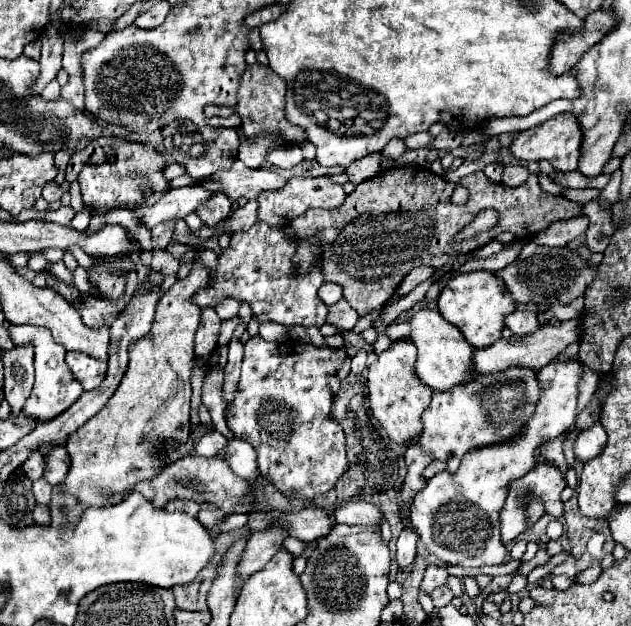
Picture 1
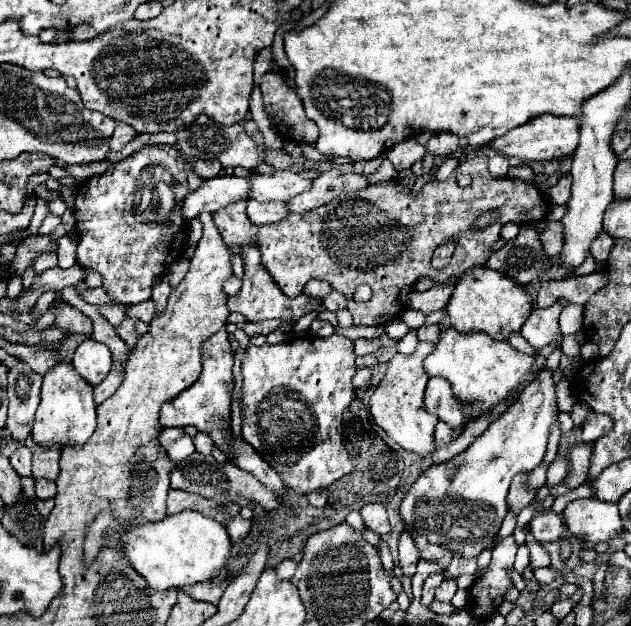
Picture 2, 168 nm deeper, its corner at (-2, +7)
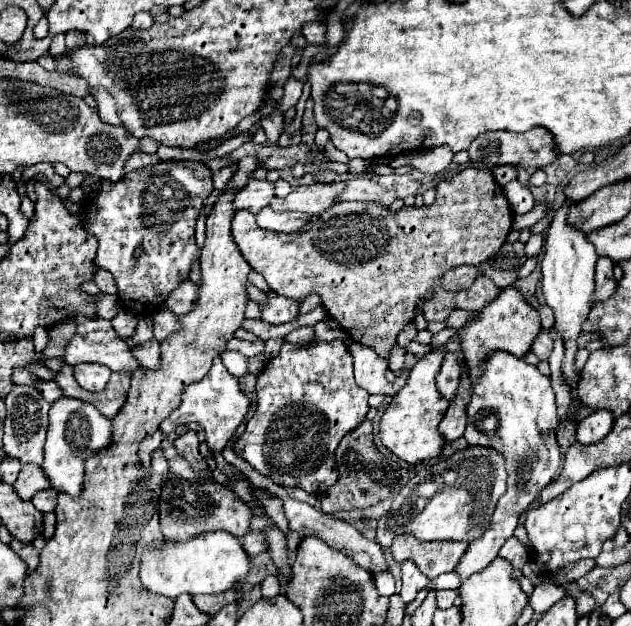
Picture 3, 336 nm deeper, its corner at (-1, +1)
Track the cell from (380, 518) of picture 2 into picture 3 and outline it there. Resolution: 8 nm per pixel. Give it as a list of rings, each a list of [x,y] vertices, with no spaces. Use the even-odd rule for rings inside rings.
[[[398,534],[392,542],[392,556],[396,562],[412,560],[420,572],[430,578],[452,572],[464,550],[466,542],[420,542],[408,534]]]

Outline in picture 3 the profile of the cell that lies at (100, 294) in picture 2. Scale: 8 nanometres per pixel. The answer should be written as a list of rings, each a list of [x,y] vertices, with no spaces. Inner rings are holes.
[[[120,310],[110,322],[120,338],[130,338],[136,328],[136,314],[130,314],[128,310]]]

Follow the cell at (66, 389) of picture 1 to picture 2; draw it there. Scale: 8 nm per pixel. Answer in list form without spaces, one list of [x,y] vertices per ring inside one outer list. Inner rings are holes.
[[[63,362],[61,366],[55,366],[49,374],[43,378],[41,388],[41,404],[37,408],[37,420],[33,424],[33,442],[41,448],[51,446],[83,446],[91,434],[95,432],[97,416],[95,416],[95,402],[93,402],[93,386],[89,386],[81,376],[77,376],[77,370],[73,364]]]

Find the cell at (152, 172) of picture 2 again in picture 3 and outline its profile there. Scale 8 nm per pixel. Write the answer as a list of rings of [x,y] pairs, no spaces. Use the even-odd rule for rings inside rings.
[[[162,160],[152,166],[134,170],[134,178],[124,176],[120,182],[102,182],[100,190],[84,208],[84,230],[98,240],[96,266],[108,270],[118,286],[118,300],[122,306],[138,316],[148,316],[158,310],[166,296],[188,278],[190,264],[200,256],[194,242],[194,226],[204,206],[204,200],[212,194],[212,170],[202,162]]]

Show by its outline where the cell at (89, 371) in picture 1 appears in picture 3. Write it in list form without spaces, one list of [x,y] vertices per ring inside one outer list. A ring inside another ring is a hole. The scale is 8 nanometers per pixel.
[[[76,364],[74,366],[74,376],[78,380],[78,384],[90,392],[100,392],[106,388],[106,382],[110,378],[108,366],[100,366],[100,364]]]

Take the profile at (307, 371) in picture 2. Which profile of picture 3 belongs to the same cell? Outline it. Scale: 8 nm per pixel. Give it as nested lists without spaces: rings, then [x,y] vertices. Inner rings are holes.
[[[342,340],[314,342],[314,344],[308,344],[308,346],[294,346],[294,344],[284,342],[280,354],[278,354],[276,358],[268,360],[266,366],[262,368],[262,372],[258,374],[256,394],[258,394],[256,412],[254,412],[252,418],[248,420],[244,434],[236,440],[234,452],[236,452],[240,458],[244,458],[246,462],[250,462],[260,474],[272,478],[272,480],[274,480],[278,486],[282,486],[282,488],[302,488],[302,490],[306,490],[306,492],[310,492],[310,494],[324,494],[330,486],[336,484],[336,460],[334,460],[334,450],[336,450],[338,442],[342,440],[342,436],[344,436],[348,430],[356,428],[356,426],[364,420],[364,416],[366,416],[366,412],[368,412],[368,396],[370,396],[370,394],[368,394],[366,390],[362,390],[360,386],[356,386],[354,376],[352,376],[352,356],[348,354],[344,342],[342,342]]]

